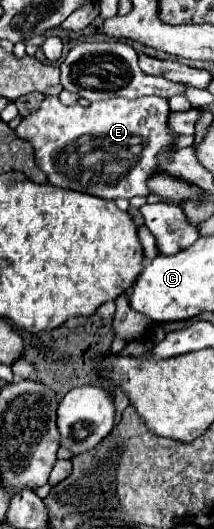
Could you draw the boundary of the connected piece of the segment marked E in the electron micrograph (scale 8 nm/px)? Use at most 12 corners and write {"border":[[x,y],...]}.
{"border":[[46,96],[16,134],[58,188],[150,194],[168,100]]}

